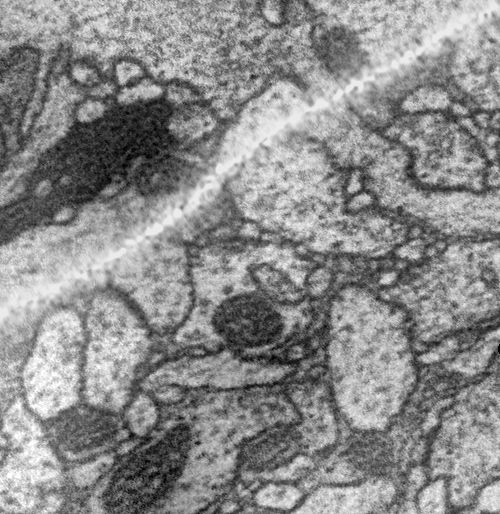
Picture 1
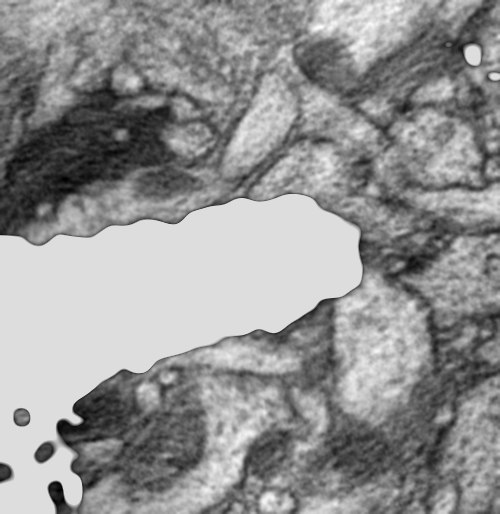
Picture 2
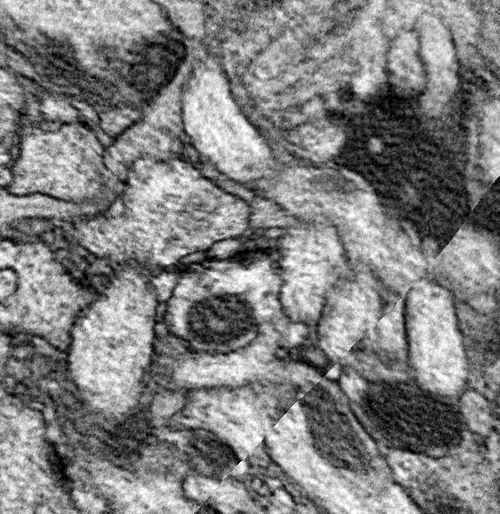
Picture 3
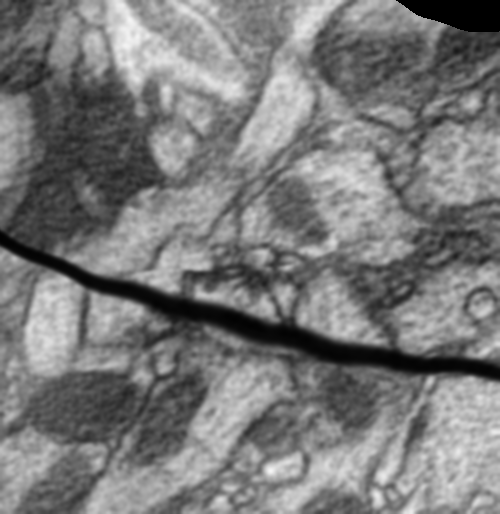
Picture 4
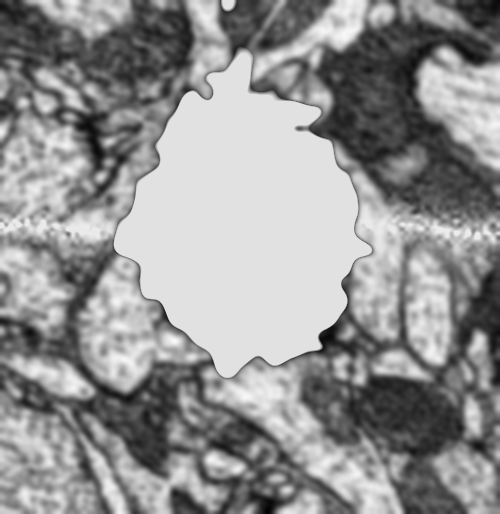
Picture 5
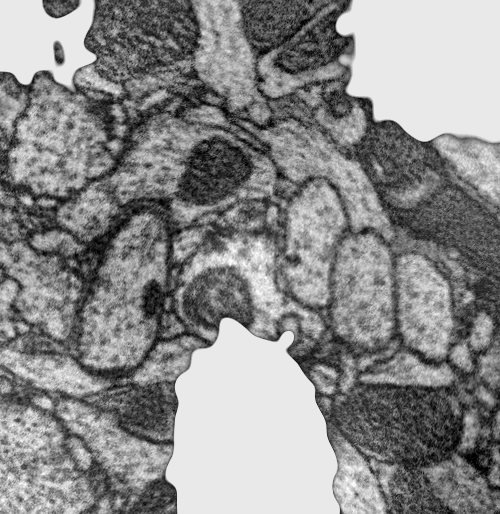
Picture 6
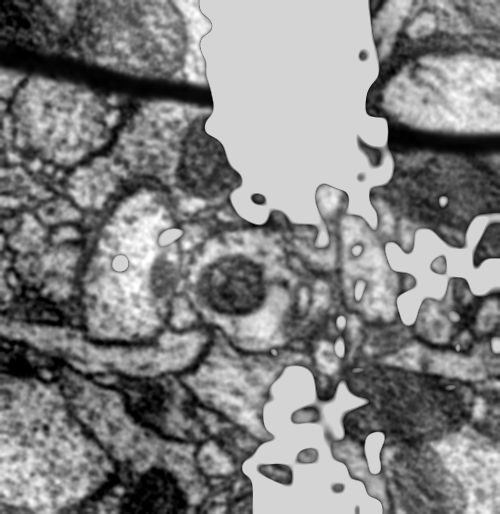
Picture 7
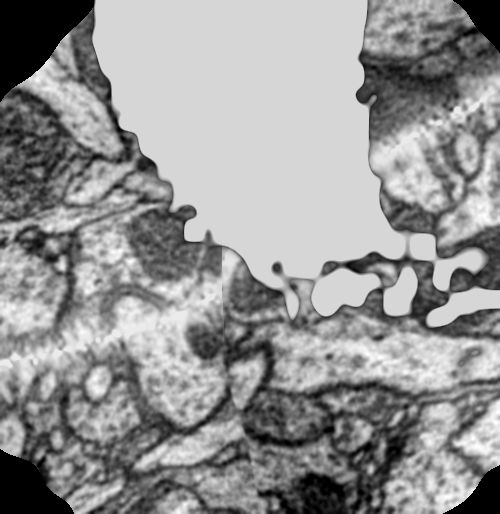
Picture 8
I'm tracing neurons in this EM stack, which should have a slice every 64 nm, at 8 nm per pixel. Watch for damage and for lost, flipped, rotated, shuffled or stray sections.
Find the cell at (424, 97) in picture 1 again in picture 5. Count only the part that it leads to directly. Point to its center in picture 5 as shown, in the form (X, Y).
(46, 103)

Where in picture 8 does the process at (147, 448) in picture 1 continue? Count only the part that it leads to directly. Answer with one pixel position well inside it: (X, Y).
(375, 337)

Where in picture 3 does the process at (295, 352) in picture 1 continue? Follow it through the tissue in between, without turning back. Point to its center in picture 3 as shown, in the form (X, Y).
(167, 345)

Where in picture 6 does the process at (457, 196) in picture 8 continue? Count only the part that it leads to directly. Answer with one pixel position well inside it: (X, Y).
(461, 356)

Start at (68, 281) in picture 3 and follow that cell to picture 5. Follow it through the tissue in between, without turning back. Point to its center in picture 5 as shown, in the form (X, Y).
(39, 296)

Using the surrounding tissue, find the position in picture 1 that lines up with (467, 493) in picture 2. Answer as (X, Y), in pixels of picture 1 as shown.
(455, 497)

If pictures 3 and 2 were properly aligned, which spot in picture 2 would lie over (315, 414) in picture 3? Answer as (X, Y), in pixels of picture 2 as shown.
(194, 420)

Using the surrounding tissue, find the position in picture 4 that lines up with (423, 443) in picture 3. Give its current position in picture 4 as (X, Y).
(74, 430)

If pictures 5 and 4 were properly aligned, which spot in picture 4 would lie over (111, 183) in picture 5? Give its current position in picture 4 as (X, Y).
(390, 182)

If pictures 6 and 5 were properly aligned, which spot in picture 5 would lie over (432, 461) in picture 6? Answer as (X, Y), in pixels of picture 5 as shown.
(439, 448)

